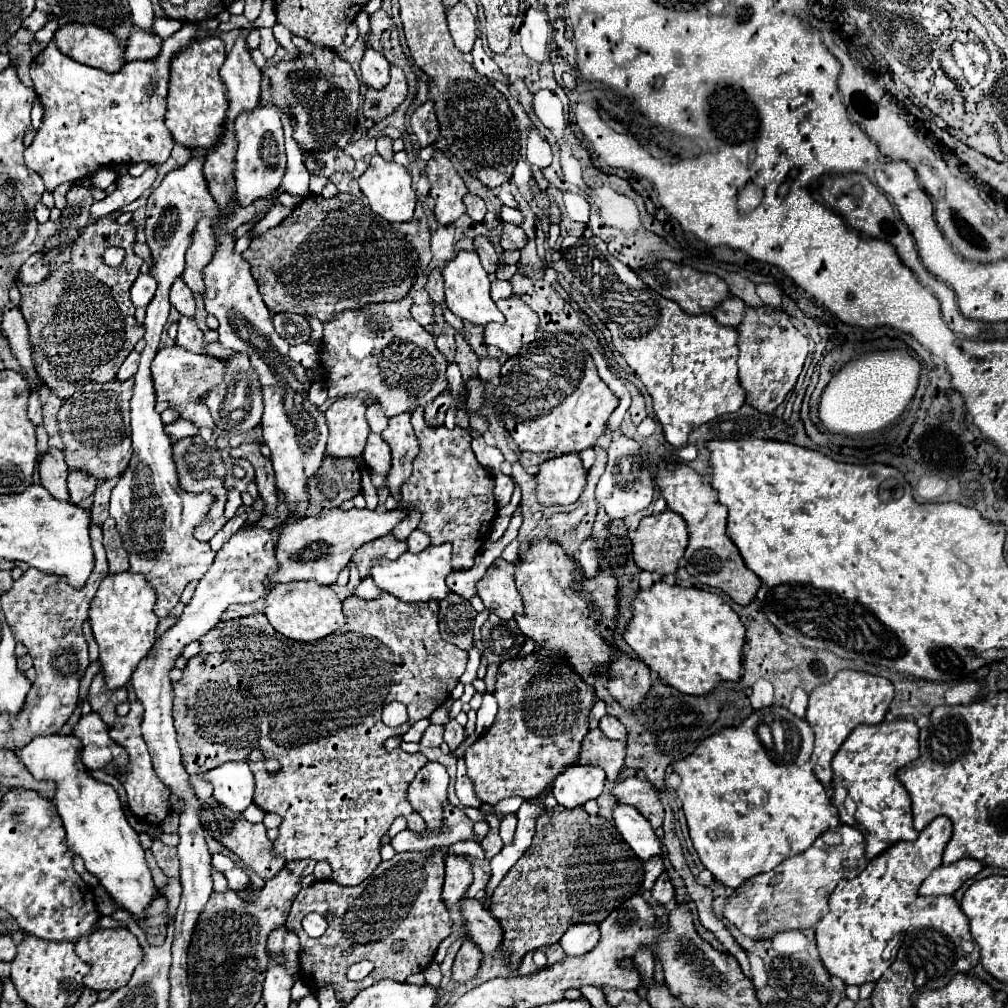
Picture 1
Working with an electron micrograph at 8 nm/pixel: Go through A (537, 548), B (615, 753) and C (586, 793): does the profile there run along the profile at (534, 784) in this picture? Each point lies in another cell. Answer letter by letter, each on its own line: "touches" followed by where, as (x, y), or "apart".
A: touches (565, 661)
B: touches (580, 746)
C: touches (560, 774)

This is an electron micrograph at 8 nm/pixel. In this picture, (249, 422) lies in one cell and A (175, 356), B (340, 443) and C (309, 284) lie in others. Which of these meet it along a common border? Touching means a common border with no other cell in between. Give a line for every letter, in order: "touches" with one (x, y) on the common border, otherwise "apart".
A: touches (211, 388)
B: apart
C: apart

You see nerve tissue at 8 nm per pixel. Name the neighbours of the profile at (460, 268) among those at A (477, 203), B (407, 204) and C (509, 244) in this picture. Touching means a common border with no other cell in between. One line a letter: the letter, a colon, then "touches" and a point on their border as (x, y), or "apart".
A: apart
B: apart
C: apart

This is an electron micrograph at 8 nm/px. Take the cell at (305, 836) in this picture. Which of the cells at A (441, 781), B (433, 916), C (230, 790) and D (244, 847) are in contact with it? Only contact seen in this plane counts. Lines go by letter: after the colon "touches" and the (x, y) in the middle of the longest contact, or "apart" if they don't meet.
A: touches (410, 801)
B: touches (357, 884)
C: touches (224, 763)
D: touches (278, 853)

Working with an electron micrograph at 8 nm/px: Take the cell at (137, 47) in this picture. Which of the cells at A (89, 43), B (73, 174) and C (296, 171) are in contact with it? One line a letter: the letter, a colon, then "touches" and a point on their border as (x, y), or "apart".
A: touches (124, 53)
B: touches (148, 59)
C: apart

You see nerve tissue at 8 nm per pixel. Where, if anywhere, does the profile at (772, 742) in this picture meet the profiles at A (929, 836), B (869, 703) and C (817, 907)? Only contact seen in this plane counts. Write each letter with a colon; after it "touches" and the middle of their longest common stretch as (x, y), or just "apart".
A: apart
B: touches (811, 756)
C: touches (790, 857)

